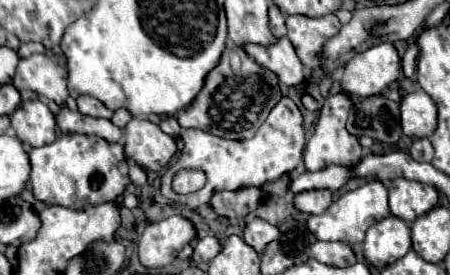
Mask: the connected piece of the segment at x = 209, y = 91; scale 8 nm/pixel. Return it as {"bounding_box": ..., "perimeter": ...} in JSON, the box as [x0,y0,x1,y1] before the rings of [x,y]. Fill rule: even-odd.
{"bounding_box":[176,48,280,140],"perimeter":[[[226,48],[220,62],[208,72],[202,90],[192,100],[188,108],[176,114],[176,120],[182,128],[200,128],[220,138],[230,140],[246,140],[254,136],[254,130],[266,120],[268,112],[274,108],[274,104],[280,100],[280,82],[276,90],[276,74],[268,68],[254,62],[242,48]],[[230,56],[240,56],[240,68],[236,70],[230,62]]]}

